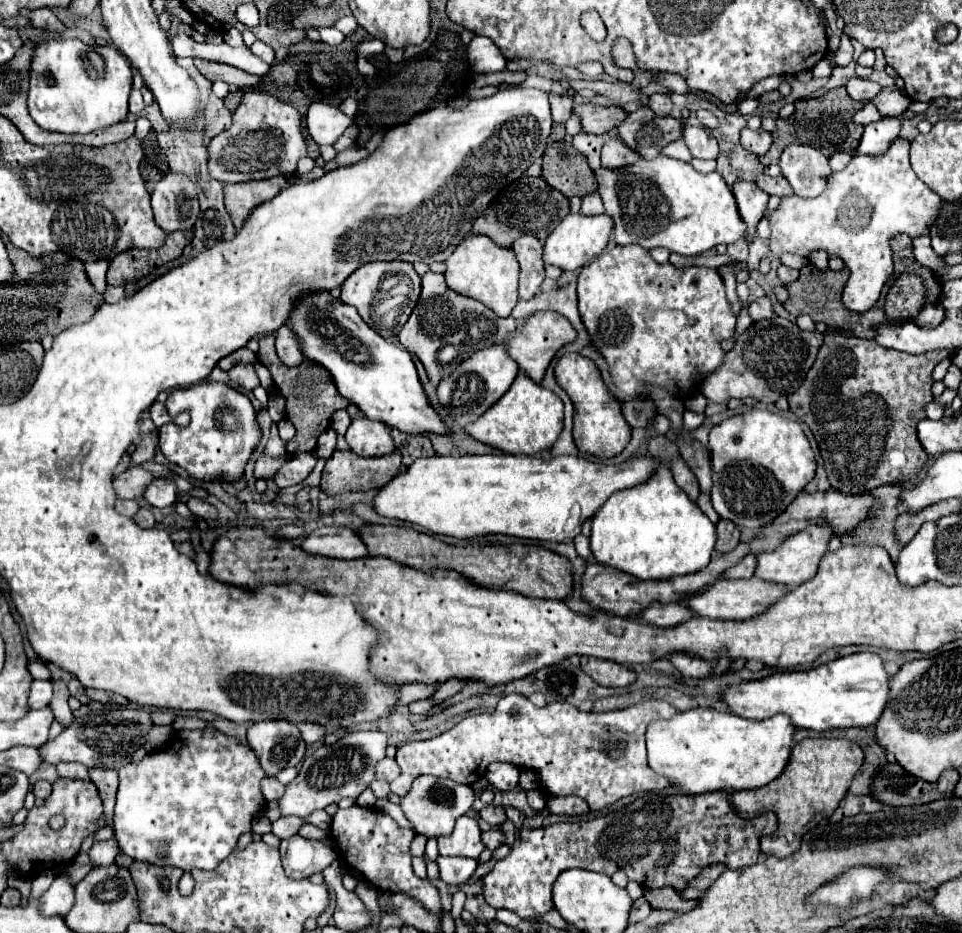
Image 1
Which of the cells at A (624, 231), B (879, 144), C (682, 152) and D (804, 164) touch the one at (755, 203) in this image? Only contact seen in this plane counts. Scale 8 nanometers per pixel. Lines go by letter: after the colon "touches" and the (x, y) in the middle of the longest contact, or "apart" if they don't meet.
A: touches (738, 210)
B: apart
C: apart
D: apart

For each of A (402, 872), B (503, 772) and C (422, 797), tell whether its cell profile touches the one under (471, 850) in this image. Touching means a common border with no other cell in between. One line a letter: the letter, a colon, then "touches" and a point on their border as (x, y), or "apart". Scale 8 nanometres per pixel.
A: apart
B: apart
C: touches (453, 826)

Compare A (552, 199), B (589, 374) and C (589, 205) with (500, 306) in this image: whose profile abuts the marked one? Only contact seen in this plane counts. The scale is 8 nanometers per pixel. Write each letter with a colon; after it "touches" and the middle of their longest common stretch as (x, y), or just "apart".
A: touches (491, 239)
B: apart
C: apart

